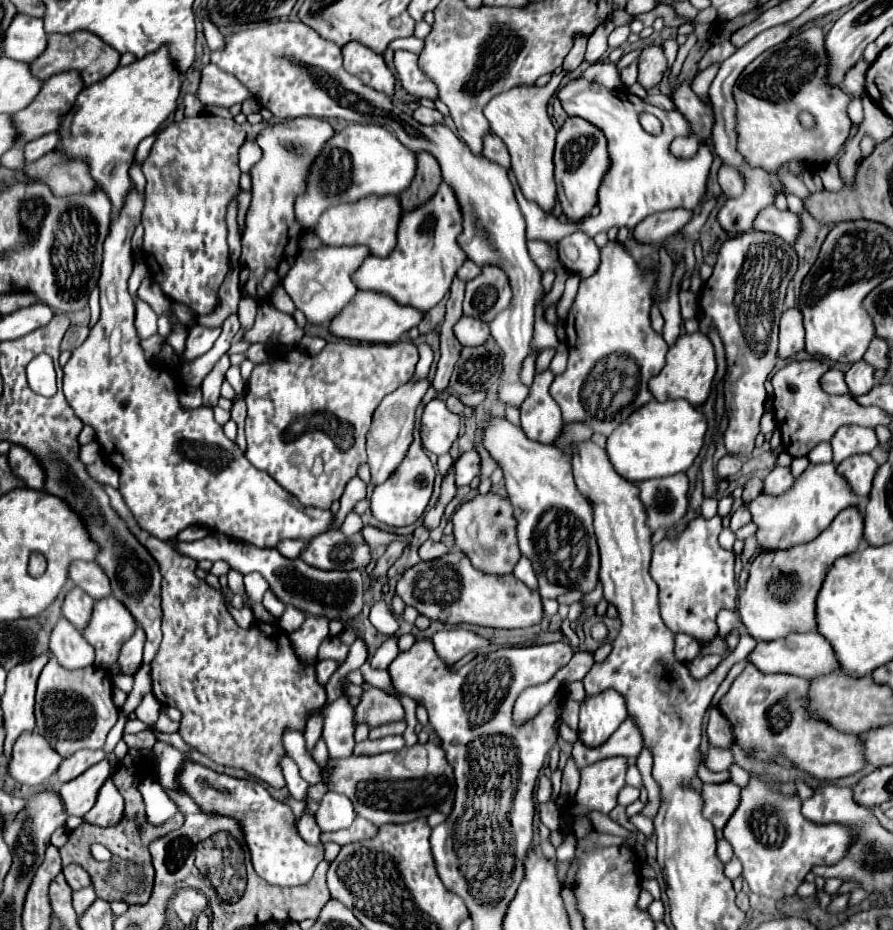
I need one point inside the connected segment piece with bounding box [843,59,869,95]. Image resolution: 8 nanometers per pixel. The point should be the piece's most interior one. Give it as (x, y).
(855, 81)

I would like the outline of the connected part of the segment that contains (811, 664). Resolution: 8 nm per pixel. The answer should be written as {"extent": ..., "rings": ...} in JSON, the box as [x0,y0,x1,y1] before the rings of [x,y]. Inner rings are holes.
{"extent":[747,631,837,677],"rings":[[[817,631],[813,633],[791,633],[779,641],[759,641],[755,649],[747,655],[747,661],[755,665],[761,673],[789,673],[797,677],[819,677],[819,673],[837,673],[837,661],[829,647],[829,643],[819,637]]]}

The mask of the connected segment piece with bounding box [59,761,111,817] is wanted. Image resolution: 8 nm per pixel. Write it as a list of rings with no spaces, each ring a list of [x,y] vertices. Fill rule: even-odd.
[[[101,761],[91,769],[87,769],[77,779],[63,783],[59,793],[65,803],[65,811],[69,815],[79,815],[79,817],[85,815],[95,805],[97,791],[109,775],[111,775],[109,767],[103,767],[103,761]]]

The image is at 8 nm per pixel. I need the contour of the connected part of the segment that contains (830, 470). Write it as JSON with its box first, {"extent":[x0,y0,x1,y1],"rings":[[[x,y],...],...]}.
{"extent":[747,463,859,551],"rings":[[[833,463],[809,465],[793,483],[791,491],[783,495],[759,495],[747,507],[753,515],[753,523],[757,525],[757,543],[763,551],[775,549],[791,549],[793,545],[807,543],[815,539],[821,531],[825,531],[831,521],[847,507],[859,507],[859,497],[849,489],[847,481],[835,471]]]}

